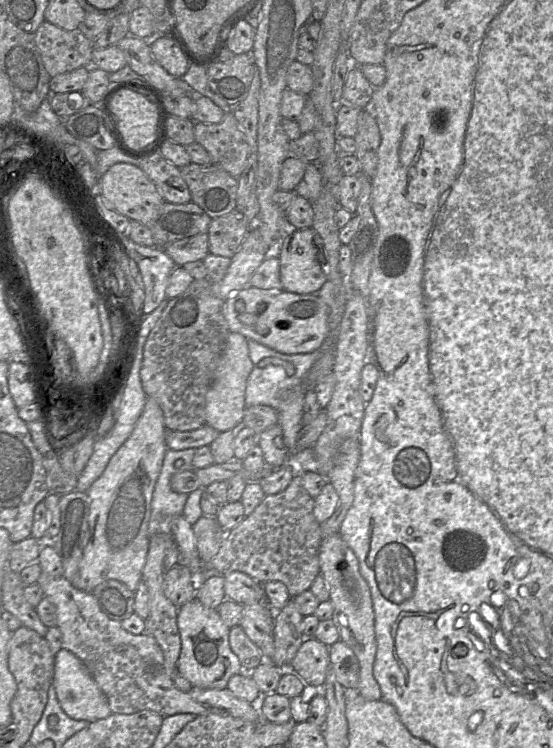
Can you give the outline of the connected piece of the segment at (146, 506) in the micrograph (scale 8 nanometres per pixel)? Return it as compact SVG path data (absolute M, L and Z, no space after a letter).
M146 398L131 435L108 462L101 476L86 491L89 497L89 540L77 575L77 588L86 592L114 579L136 591L149 549L148 524L152 497L164 456L166 427L163 412L154 398Z

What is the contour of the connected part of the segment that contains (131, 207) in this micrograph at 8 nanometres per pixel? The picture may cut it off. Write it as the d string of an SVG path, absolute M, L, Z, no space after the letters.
M116 163L111 166L99 180L99 192L116 212L145 226L150 226L155 221L165 202L155 184L140 167L129 163Z

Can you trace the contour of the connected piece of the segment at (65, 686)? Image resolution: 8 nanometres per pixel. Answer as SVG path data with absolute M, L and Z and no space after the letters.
M67 649L55 655L53 684L63 711L74 720L94 722L111 714L108 701L83 662Z

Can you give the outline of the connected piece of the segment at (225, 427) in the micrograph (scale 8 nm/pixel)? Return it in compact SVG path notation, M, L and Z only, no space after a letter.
M229 332L222 357L215 371L215 380L205 397L205 424L219 432L237 430L245 415L246 383L252 371L247 339L240 333Z

